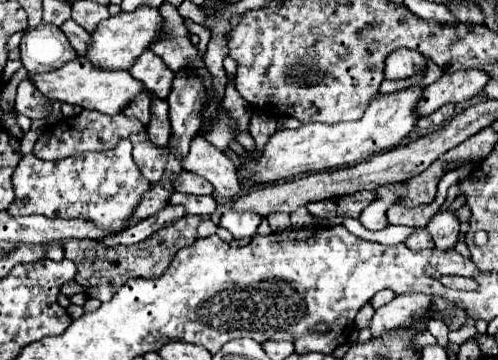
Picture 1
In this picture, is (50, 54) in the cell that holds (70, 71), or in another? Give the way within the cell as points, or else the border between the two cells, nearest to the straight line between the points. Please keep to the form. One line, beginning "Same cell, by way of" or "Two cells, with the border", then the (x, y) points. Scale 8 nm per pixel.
Two cells, with the border (31, 78), (42, 73), (54, 71), (54, 69), (59, 69), (66, 61), (71, 61), (78, 55)

